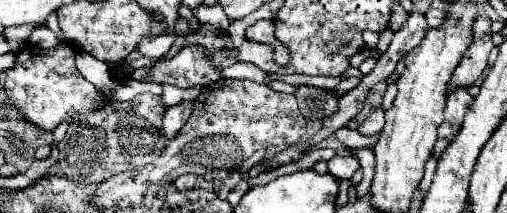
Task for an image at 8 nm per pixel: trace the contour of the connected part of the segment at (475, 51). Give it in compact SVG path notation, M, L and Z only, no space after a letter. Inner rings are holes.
M477 16L477 20L473 22L473 42L457 64L447 86L447 94L457 88L469 88L487 68L487 58L491 50L491 20L487 16Z

